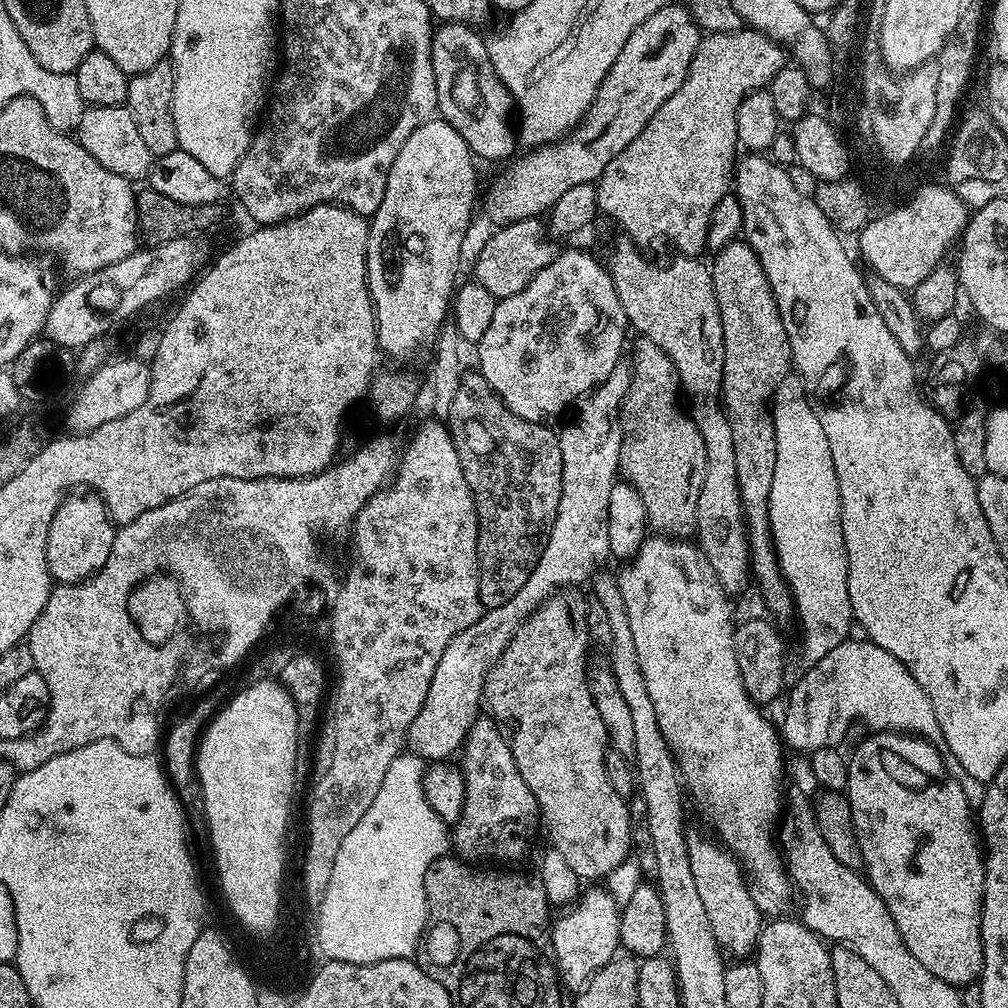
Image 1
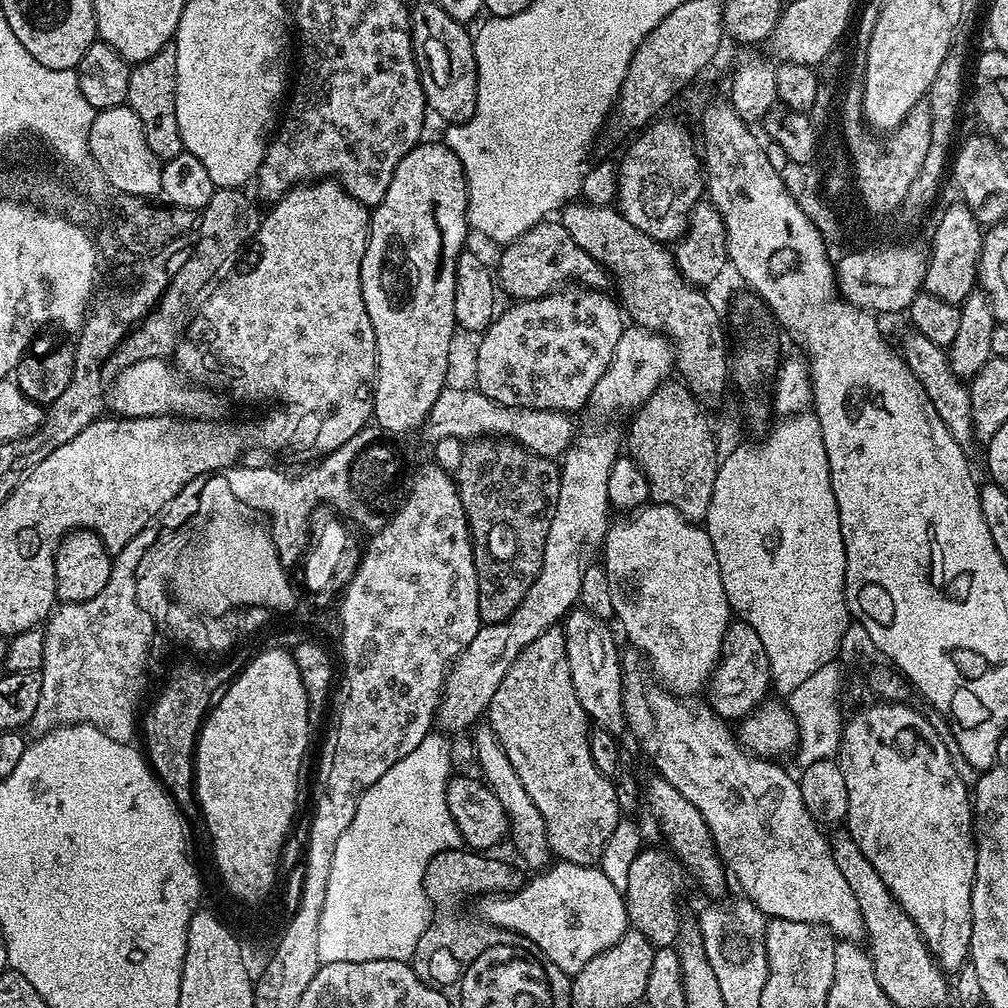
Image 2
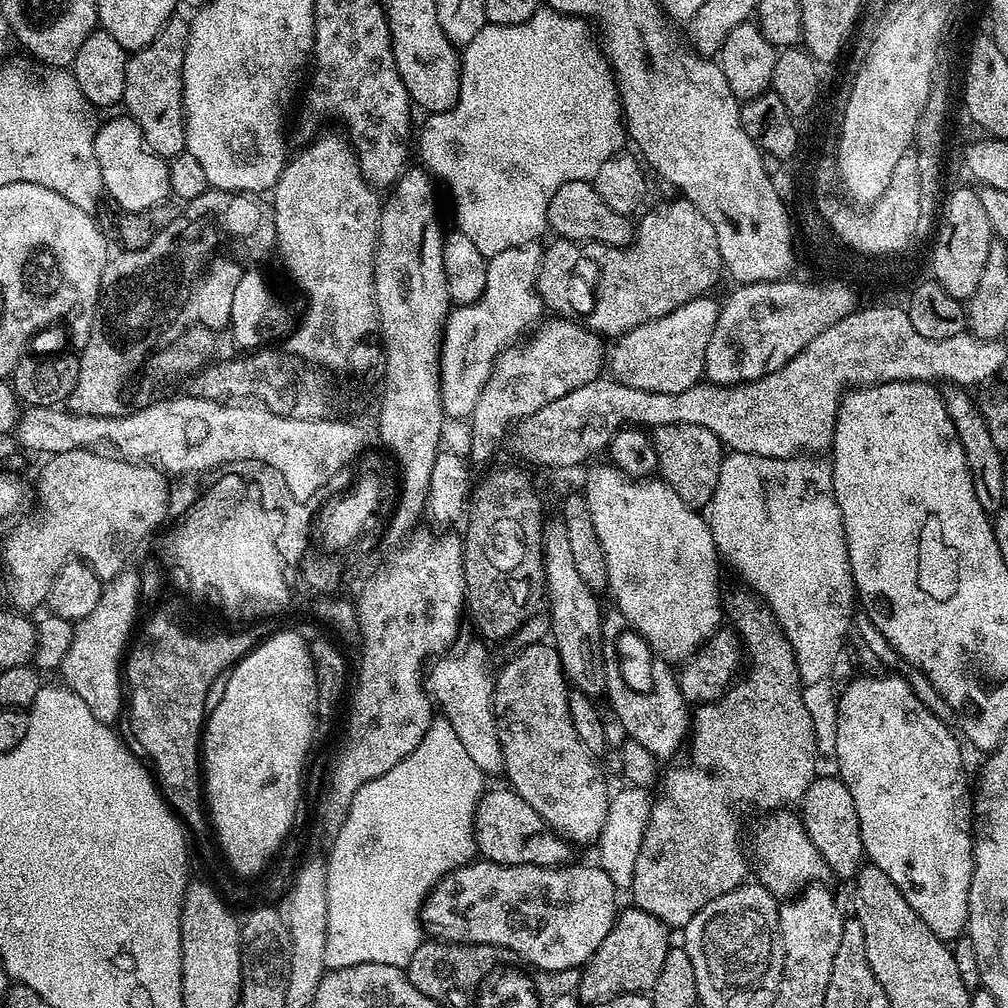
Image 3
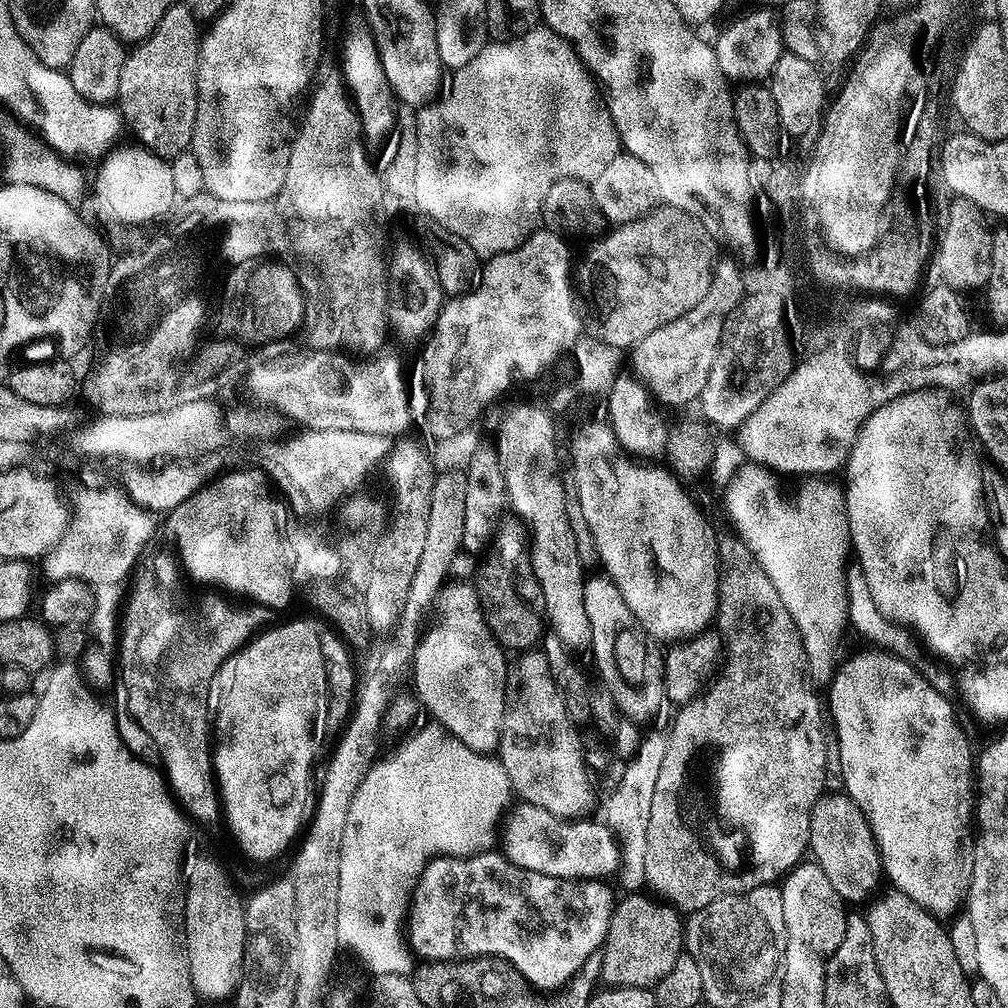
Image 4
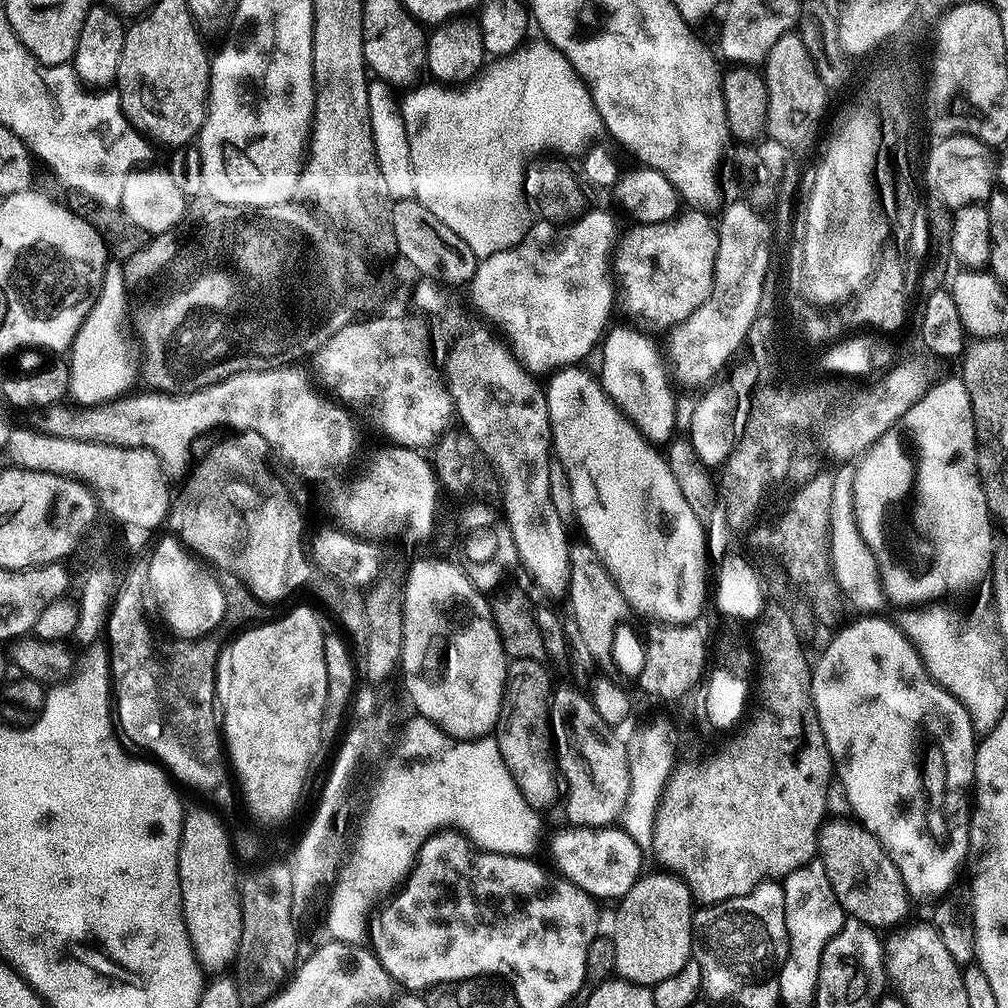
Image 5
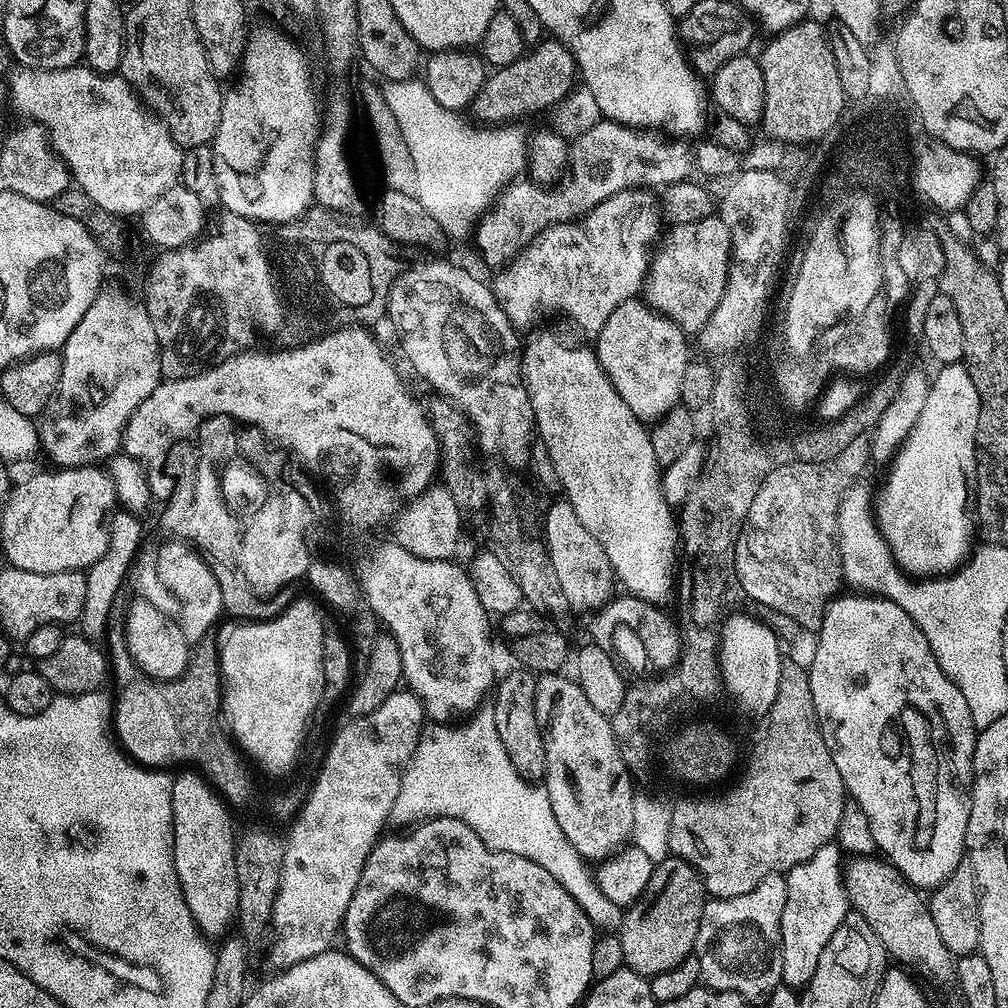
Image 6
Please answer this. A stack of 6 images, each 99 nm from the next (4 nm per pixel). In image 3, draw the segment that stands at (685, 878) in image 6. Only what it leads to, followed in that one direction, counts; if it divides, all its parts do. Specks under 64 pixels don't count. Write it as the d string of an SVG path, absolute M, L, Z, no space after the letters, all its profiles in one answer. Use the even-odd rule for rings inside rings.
M628 906L625 912L623 909L612 923L610 934L602 938L602 946L598 946L598 950L579 973L580 1004L594 1006L622 994L651 993L654 982L658 982L658 974L662 974L662 966L666 963L670 947L668 935L668 925L654 918L654 914L646 914L646 910L635 906Z

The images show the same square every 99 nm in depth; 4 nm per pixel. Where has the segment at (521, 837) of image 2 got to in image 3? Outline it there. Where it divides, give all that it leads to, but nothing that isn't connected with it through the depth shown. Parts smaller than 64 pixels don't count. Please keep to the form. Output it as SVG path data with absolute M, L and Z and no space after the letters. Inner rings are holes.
M468 644L461 652L441 655L427 669L426 687L435 707L444 708L443 719L454 726L454 734L458 734L474 766L478 766L478 770L485 774L500 774L504 772L504 755L496 729L496 715L492 709L494 668L488 665L488 652L483 648L485 645L480 644Z

